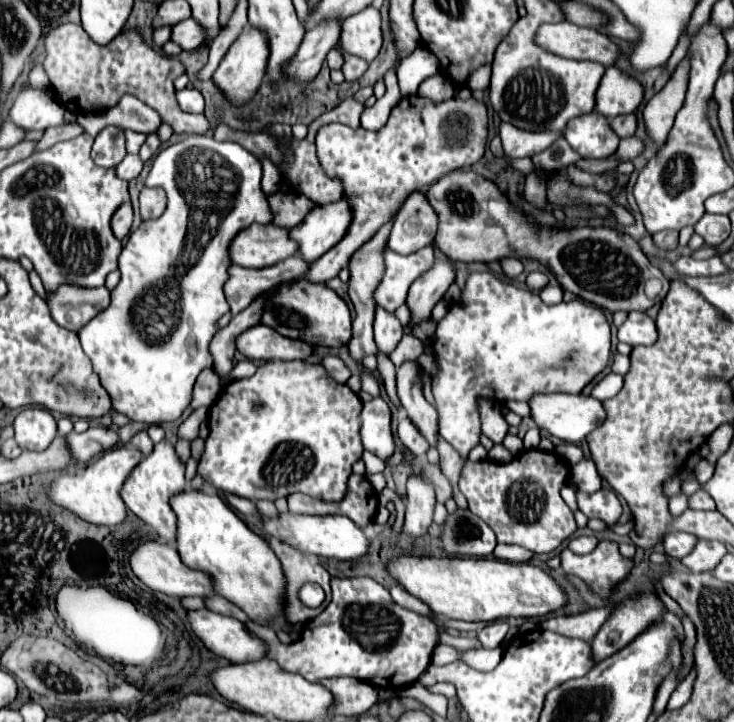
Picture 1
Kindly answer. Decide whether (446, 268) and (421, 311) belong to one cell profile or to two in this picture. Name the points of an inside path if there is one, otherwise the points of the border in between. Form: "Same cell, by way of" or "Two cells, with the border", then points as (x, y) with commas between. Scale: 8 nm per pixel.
Same cell, by way of (423, 301)

